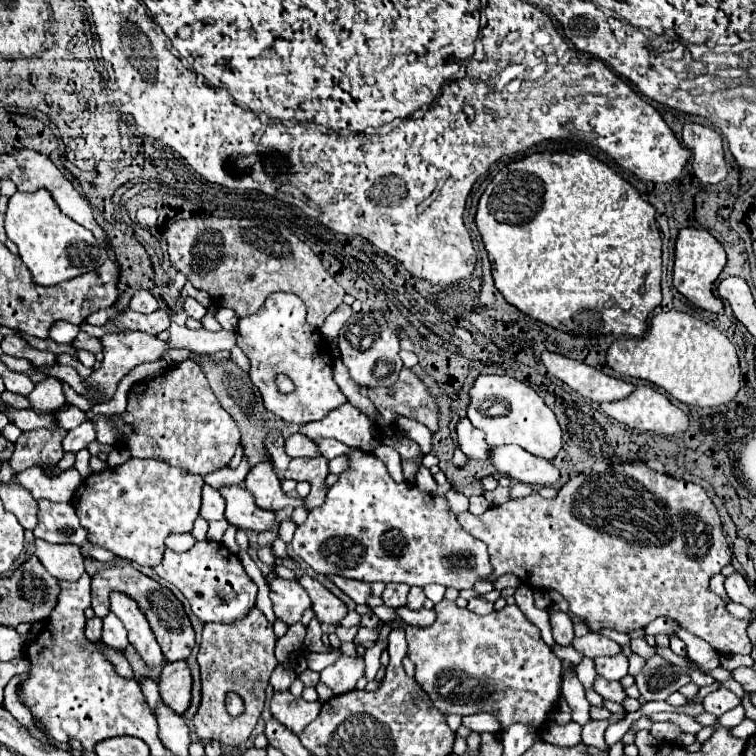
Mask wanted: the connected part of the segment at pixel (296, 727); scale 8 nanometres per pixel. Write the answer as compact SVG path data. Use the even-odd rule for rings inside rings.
M289 691L275 693L271 699L271 715L295 735L303 733L303 729L319 715L321 703L309 703L305 699L295 699Z

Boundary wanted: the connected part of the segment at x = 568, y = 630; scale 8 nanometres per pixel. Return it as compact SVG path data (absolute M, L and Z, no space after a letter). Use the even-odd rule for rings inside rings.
M551 609L549 611L549 621L551 621L551 627L553 627L553 639L557 641L557 645L569 647L573 637L575 637L573 635L573 623L571 623L569 615L563 613L563 611Z

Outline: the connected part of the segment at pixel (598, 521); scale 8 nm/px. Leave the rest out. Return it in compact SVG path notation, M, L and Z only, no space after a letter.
M623 461L623 463L613 465L605 473L571 477L559 489L557 497L553 497L553 499L545 499L539 493L531 493L531 495L527 495L523 499L511 499L511 501L507 501L503 505L489 507L483 515L473 515L473 513L465 511L465 513L459 513L457 517L459 517L459 523L463 523L463 529L467 529L467 533L471 533L473 537L481 539L489 547L491 569L493 571L491 571L491 577L487 577L485 581L495 583L501 575L513 573L527 587L543 589L543 591L557 591L569 603L571 613L577 615L577 617L581 617L591 631L615 629L619 633L629 633L629 631L645 629L653 619L657 619L659 615L665 615L665 617L671 617L677 623L681 623L681 627L687 629L689 633L693 633L693 635L705 639L707 643L711 643L717 653L741 653L741 655L749 655L751 653L751 641L747 637L747 625L749 625L749 621L741 621L741 619L735 619L733 615L729 615L729 611L725 609L723 601L715 593L711 593L711 589L709 589L711 577L717 575L717 573L721 573L721 569L731 563L731 559L729 559L731 549L729 549L729 545L727 545L727 541L723 537L717 509L715 509L713 501L707 497L707 493L705 493L705 489L701 485L695 485L695 483L689 483L689 481L679 481L679 479L669 477L665 473L653 471L643 461Z

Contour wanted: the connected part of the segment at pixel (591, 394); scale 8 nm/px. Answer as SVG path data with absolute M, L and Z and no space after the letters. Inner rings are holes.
M545 351L541 355L541 361L553 377L561 379L571 389L581 393L585 399L591 399L595 403L621 401L635 391L635 385L629 381L609 377L603 371L597 371L585 363L573 361L557 353Z

